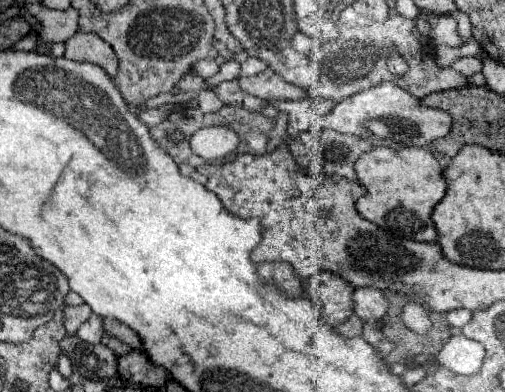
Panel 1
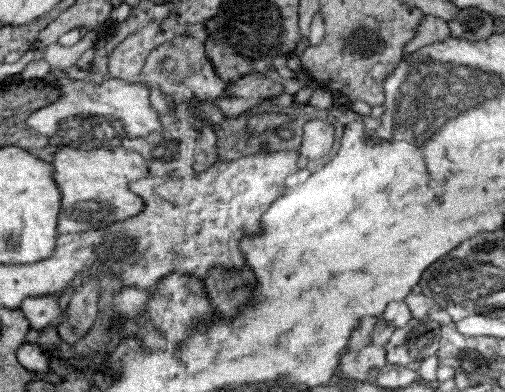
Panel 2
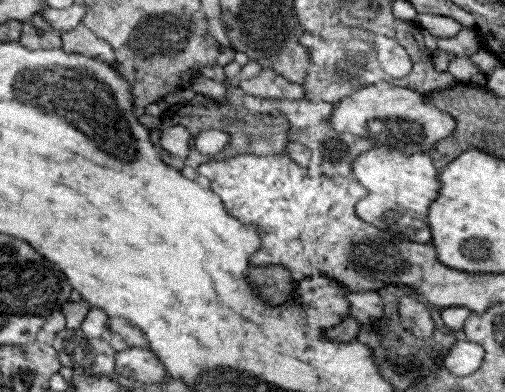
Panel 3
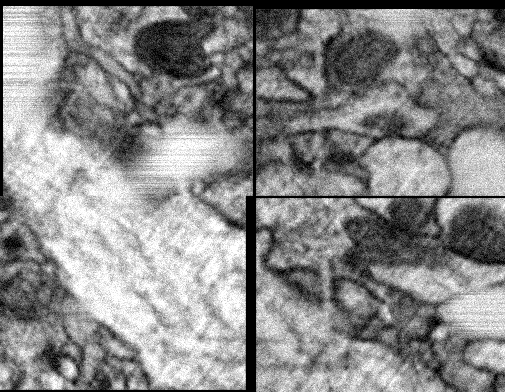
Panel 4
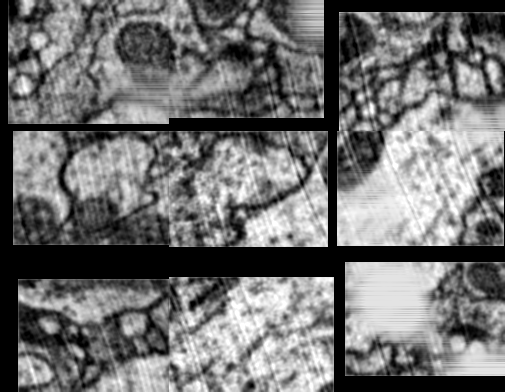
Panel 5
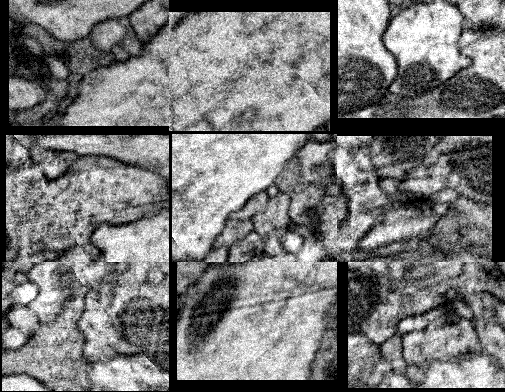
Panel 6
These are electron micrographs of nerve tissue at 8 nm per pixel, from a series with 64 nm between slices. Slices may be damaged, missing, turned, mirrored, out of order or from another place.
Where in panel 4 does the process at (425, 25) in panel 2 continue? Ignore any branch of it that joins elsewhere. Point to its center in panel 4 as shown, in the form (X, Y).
(108, 87)

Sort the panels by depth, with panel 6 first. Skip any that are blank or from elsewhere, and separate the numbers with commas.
6, 5, 4, 1, 3, 2

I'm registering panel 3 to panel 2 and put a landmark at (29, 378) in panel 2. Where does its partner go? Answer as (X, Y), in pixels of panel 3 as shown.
(470, 378)

